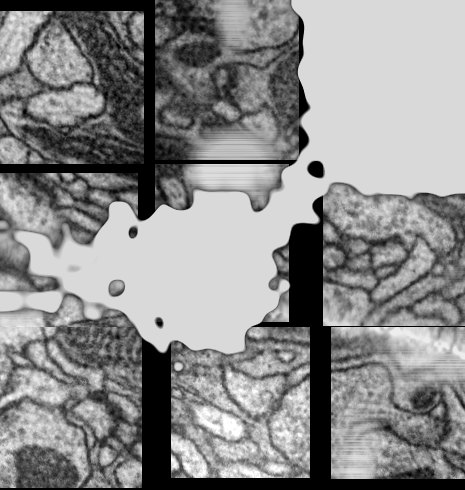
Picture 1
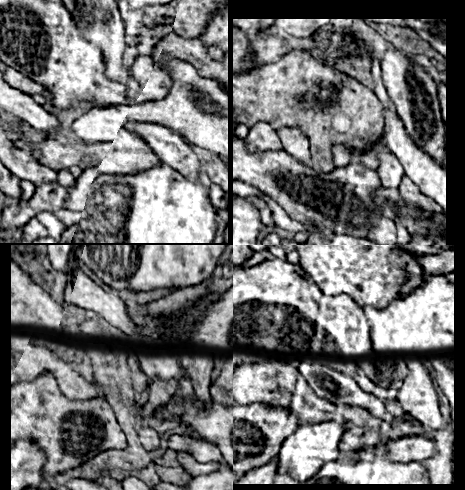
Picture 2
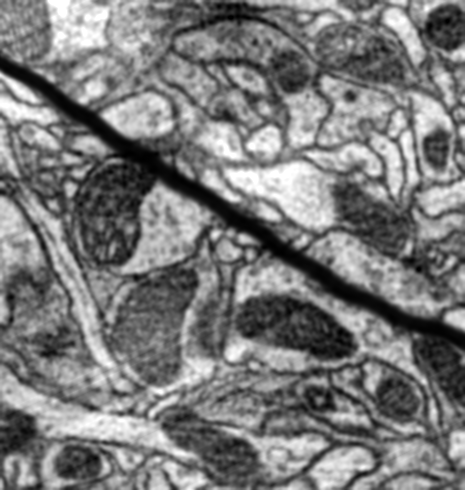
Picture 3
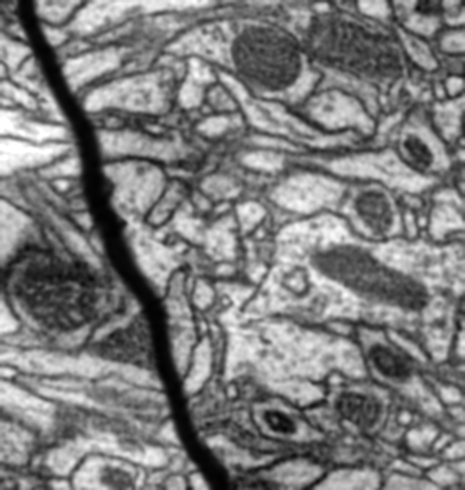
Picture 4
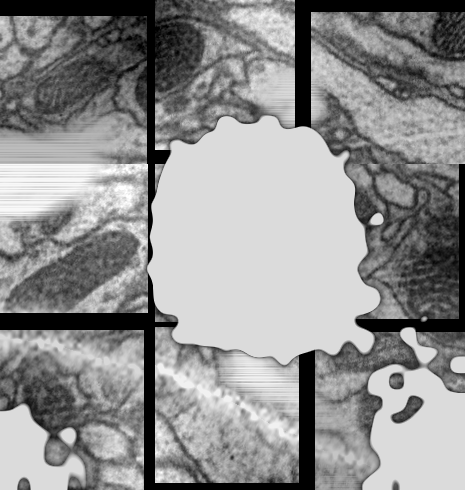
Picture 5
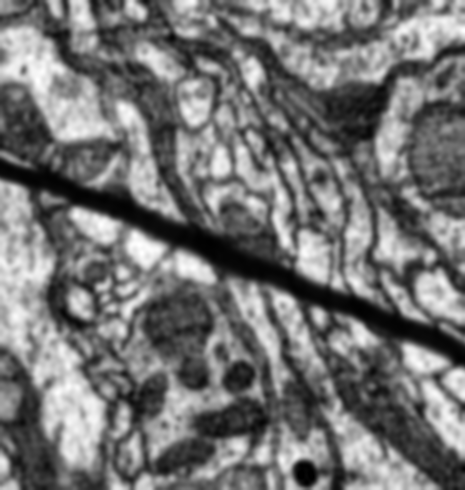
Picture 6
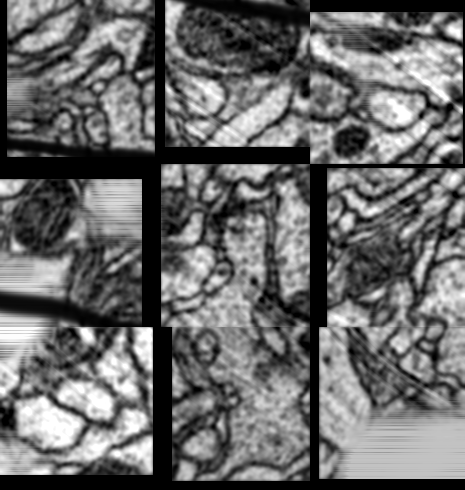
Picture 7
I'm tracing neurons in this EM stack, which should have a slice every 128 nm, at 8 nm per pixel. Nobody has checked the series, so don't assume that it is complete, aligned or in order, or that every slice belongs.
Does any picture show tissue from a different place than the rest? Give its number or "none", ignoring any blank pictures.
6

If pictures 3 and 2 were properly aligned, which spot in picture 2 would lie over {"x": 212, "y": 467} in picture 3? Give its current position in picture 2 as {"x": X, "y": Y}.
{"x": 226, "y": 445}

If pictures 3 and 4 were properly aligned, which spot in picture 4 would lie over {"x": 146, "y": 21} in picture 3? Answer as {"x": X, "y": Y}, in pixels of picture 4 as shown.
{"x": 120, "y": 12}

